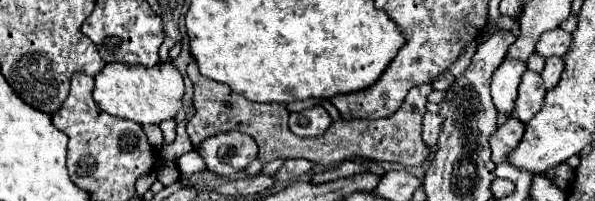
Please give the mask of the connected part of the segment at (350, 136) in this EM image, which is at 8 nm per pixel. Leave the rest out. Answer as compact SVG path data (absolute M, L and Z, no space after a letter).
M196 61L188 63L188 77L194 83L194 107L196 113L188 123L188 135L194 145L222 131L240 131L254 137L260 147L260 161L268 163L274 159L308 159L318 167L332 167L352 157L370 161L390 161L404 167L422 165L430 157L430 149L422 141L422 115L426 113L428 95L434 91L432 85L416 85L406 95L402 107L386 119L352 119L334 121L322 137L304 139L296 137L288 129L288 111L280 103L252 103L242 95L236 95L230 87L224 87L204 75L200 75Z

